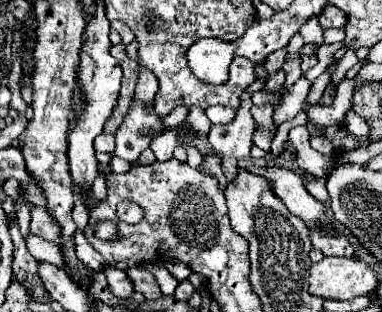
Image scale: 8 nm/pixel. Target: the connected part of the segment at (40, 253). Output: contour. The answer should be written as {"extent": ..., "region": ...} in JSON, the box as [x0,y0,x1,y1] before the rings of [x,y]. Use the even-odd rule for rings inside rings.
{"extent":[25,235,71,275],"region":[[[29,235],[29,237],[25,239],[25,243],[27,243],[29,253],[31,253],[35,259],[47,261],[47,263],[59,267],[59,269],[65,269],[65,271],[71,275],[71,269],[67,267],[65,257],[63,257],[63,251],[59,249],[59,245],[49,243],[49,241],[41,239],[41,237],[33,237],[33,235]]]}

